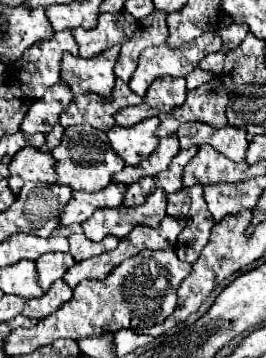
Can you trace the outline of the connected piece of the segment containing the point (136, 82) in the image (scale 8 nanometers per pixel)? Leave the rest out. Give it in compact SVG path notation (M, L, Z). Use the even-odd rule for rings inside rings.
M206 35L204 39L188 43L184 49L170 49L166 45L146 49L138 59L138 69L134 71L128 87L144 97L152 81L160 77L184 77L190 69L198 67L198 57L202 51L218 51L222 47L218 35Z

